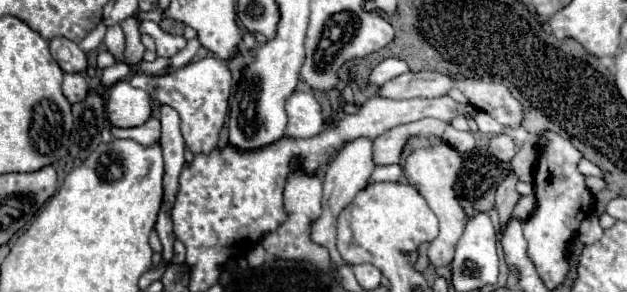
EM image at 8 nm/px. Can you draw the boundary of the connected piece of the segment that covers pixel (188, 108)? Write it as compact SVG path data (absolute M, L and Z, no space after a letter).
M206 56L202 60L190 62L188 66L176 72L162 76L148 76L144 72L134 72L130 76L130 84L146 90L154 100L172 106L180 114L180 130L186 148L192 154L210 154L218 146L218 134L228 114L230 84L232 84L232 74L226 62L222 62L216 56Z

